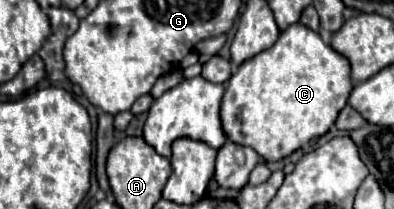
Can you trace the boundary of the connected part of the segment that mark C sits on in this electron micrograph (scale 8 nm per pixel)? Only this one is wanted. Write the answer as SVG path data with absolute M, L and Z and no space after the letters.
M295 23L281 31L271 49L245 61L227 81L221 101L225 137L255 149L267 163L281 161L331 129L339 111L347 105L351 89L349 61L325 45L319 33Z

